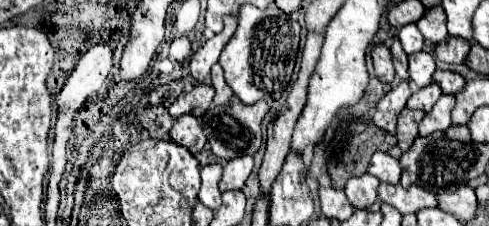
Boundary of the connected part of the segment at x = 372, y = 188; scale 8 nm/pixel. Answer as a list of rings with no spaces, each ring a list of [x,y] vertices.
[[[366,173],[360,177],[348,179],[344,185],[344,191],[346,191],[348,201],[356,209],[368,209],[378,199],[378,185],[380,185],[380,181]]]

